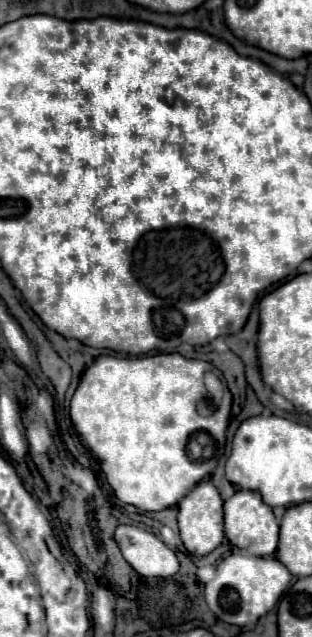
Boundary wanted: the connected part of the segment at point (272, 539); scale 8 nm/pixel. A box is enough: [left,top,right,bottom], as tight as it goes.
[224,490,278,556]

